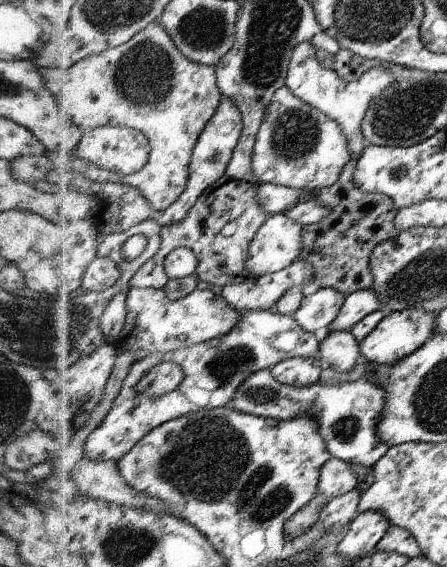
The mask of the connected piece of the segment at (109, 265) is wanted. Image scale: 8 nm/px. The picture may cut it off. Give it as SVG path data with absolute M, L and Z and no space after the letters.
M99 256L86 272L81 292L106 292L122 278L120 265L110 257Z

